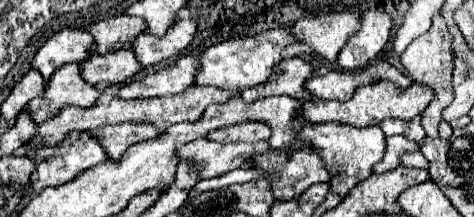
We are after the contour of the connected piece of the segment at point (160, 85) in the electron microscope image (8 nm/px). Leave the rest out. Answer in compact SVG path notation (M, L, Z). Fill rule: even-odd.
M191 52L175 60L173 64L143 76L141 80L133 80L119 88L117 96L125 100L133 98L155 98L155 96L167 96L167 94L179 94L183 88L193 84L195 74L199 72L199 52Z

